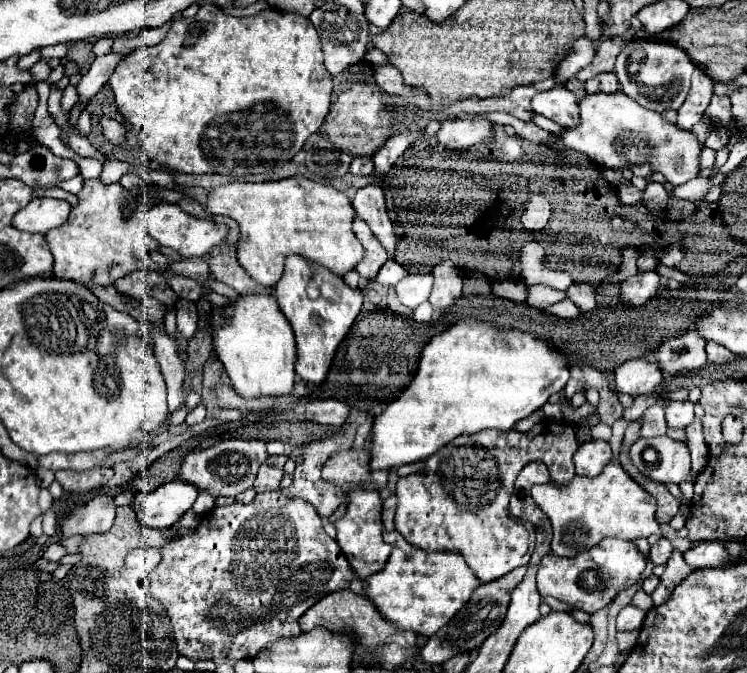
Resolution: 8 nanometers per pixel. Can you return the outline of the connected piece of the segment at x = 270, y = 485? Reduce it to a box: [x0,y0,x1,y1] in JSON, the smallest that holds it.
[253,455,287,493]

